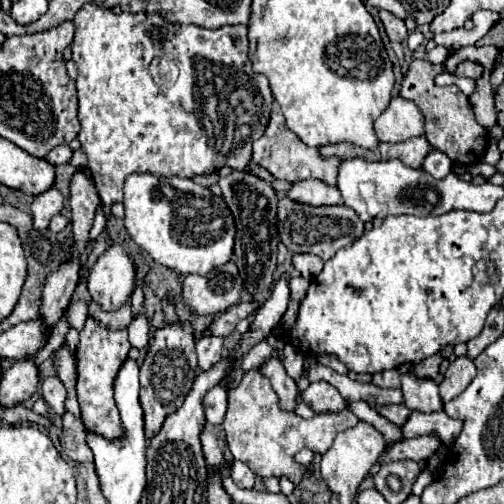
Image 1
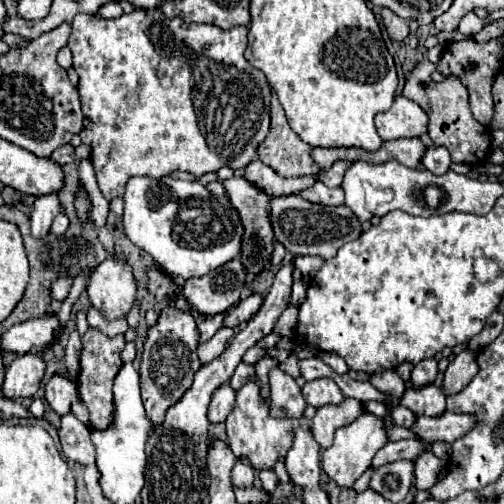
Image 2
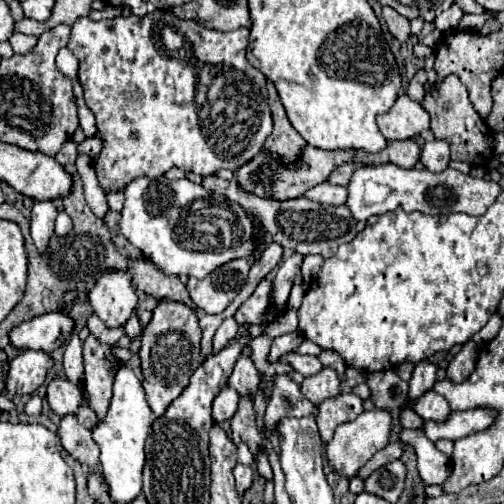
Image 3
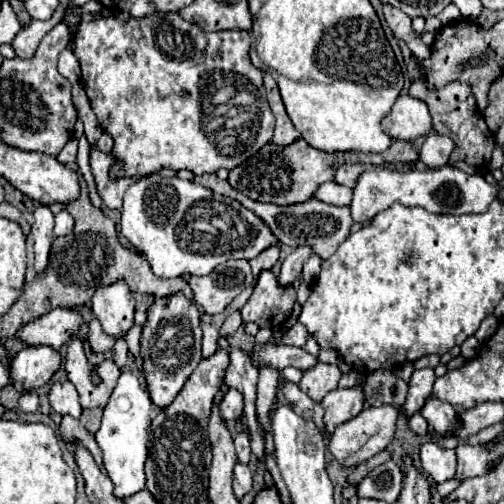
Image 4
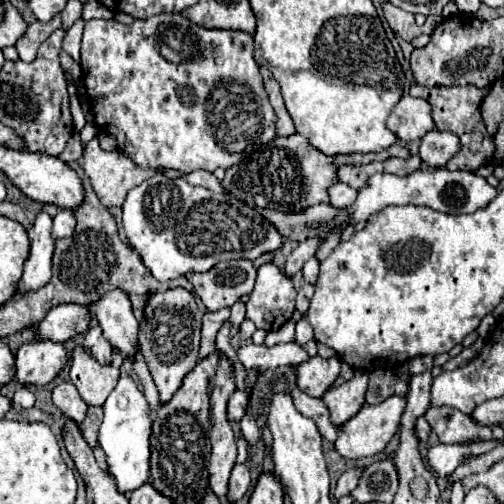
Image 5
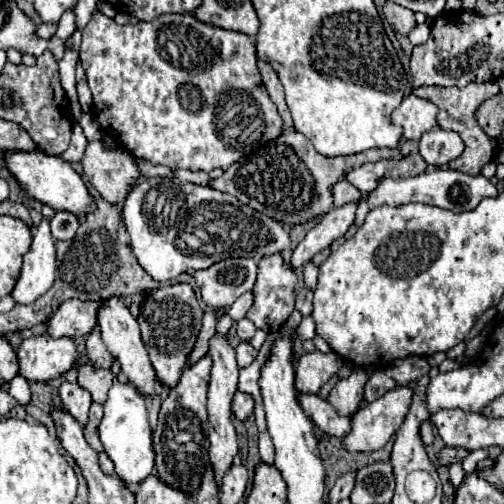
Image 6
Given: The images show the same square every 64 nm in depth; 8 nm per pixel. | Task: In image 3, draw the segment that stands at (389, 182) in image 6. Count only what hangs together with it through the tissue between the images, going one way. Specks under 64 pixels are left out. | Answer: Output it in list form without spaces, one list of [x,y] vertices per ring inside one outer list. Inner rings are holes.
[[[396,164],[380,166],[362,166],[352,174],[348,182],[348,200],[346,206],[356,220],[368,220],[370,216],[380,216],[384,212],[402,208],[404,212],[424,212],[424,214],[452,214],[464,212],[472,216],[484,214],[502,192],[498,182],[472,178],[458,170],[446,168],[440,174],[434,174],[426,168],[400,168]]]

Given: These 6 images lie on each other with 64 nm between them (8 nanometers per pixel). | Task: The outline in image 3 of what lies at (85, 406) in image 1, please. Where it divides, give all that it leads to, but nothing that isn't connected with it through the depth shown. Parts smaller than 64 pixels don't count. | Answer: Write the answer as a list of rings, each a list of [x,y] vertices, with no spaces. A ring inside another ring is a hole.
[[[88,336],[84,342],[84,394],[88,406],[96,412],[98,420],[104,420],[110,408],[112,382],[118,372],[118,358],[112,356],[112,346],[102,344],[96,336]]]

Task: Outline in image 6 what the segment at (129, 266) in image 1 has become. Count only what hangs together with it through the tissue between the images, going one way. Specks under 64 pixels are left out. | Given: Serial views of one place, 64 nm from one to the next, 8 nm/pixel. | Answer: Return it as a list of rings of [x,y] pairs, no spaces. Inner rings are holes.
[[[110,296],[108,300],[104,300],[98,308],[98,326],[102,330],[102,340],[108,348],[108,352],[114,356],[114,360],[120,362],[122,372],[128,376],[128,380],[142,392],[142,394],[162,394],[162,386],[156,380],[154,368],[148,360],[148,352],[140,340],[140,330],[138,330],[138,322],[136,318],[130,314],[128,306],[124,304],[124,300],[120,296]]]

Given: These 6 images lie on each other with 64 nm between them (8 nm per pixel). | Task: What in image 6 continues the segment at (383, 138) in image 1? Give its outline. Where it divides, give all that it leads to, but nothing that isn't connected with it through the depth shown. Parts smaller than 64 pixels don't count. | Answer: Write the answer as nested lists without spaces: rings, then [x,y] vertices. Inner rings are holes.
[[[410,94],[392,112],[390,120],[392,124],[398,124],[404,128],[406,140],[414,140],[414,138],[420,138],[426,130],[432,130],[436,126],[436,114],[438,114],[438,108],[430,100]]]

